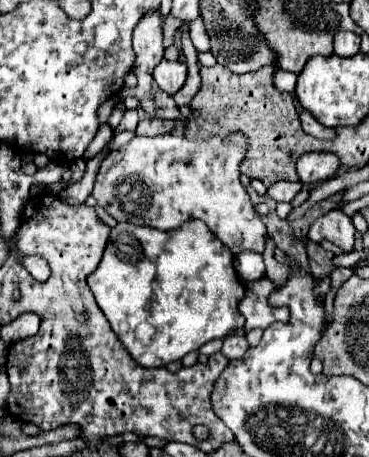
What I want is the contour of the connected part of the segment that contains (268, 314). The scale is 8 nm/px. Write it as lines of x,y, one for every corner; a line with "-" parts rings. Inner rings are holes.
261,278
257,282
247,284
247,294
239,302
239,312
245,316
245,332
253,328
265,330
273,322
287,322
287,308
269,308
267,296
275,290
275,284
269,278

